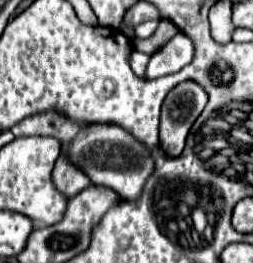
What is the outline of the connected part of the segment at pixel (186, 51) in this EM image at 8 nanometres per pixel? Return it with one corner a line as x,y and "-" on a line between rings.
177,33
167,45
163,45
157,53
151,55
151,61
147,65
147,79
157,79
161,75
179,71
191,59
193,59
193,41

